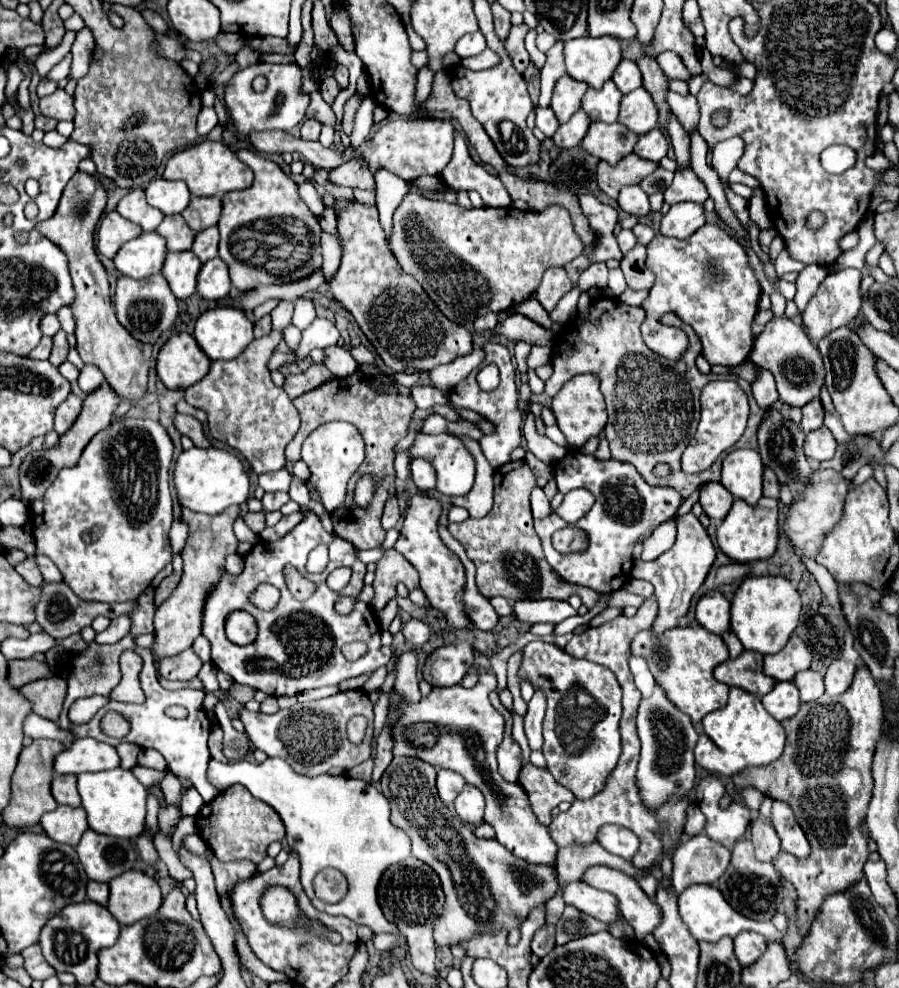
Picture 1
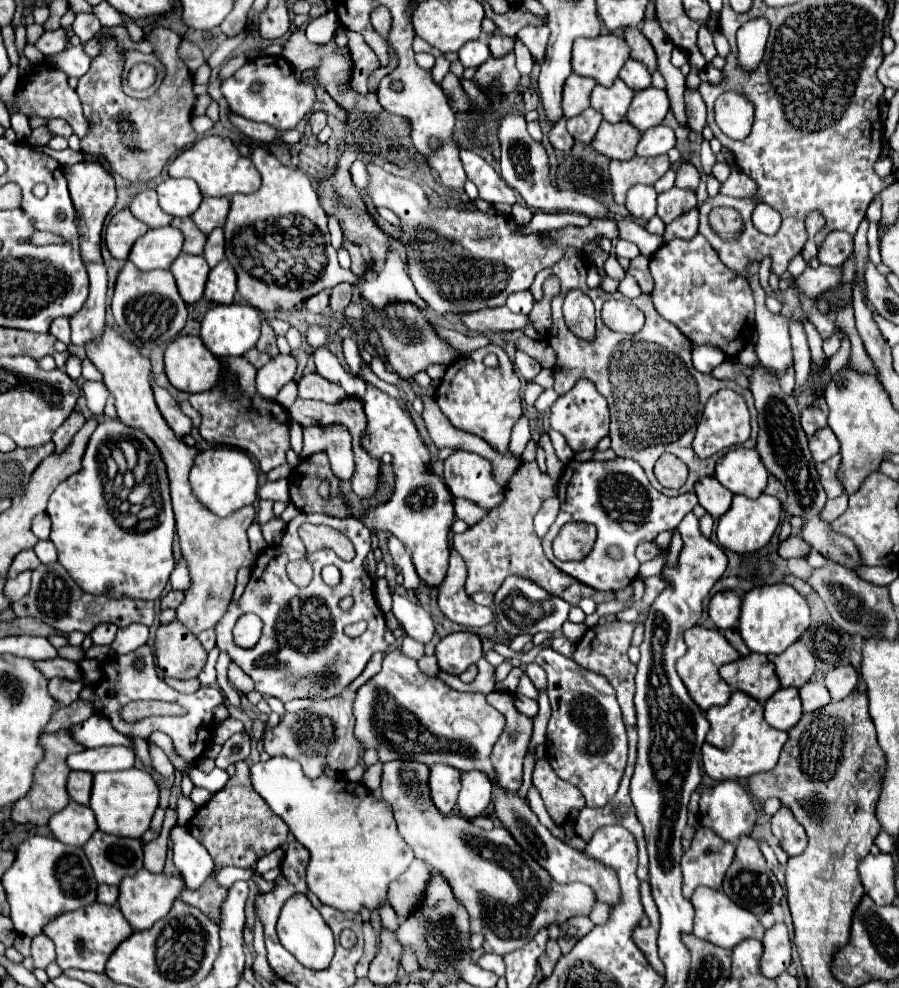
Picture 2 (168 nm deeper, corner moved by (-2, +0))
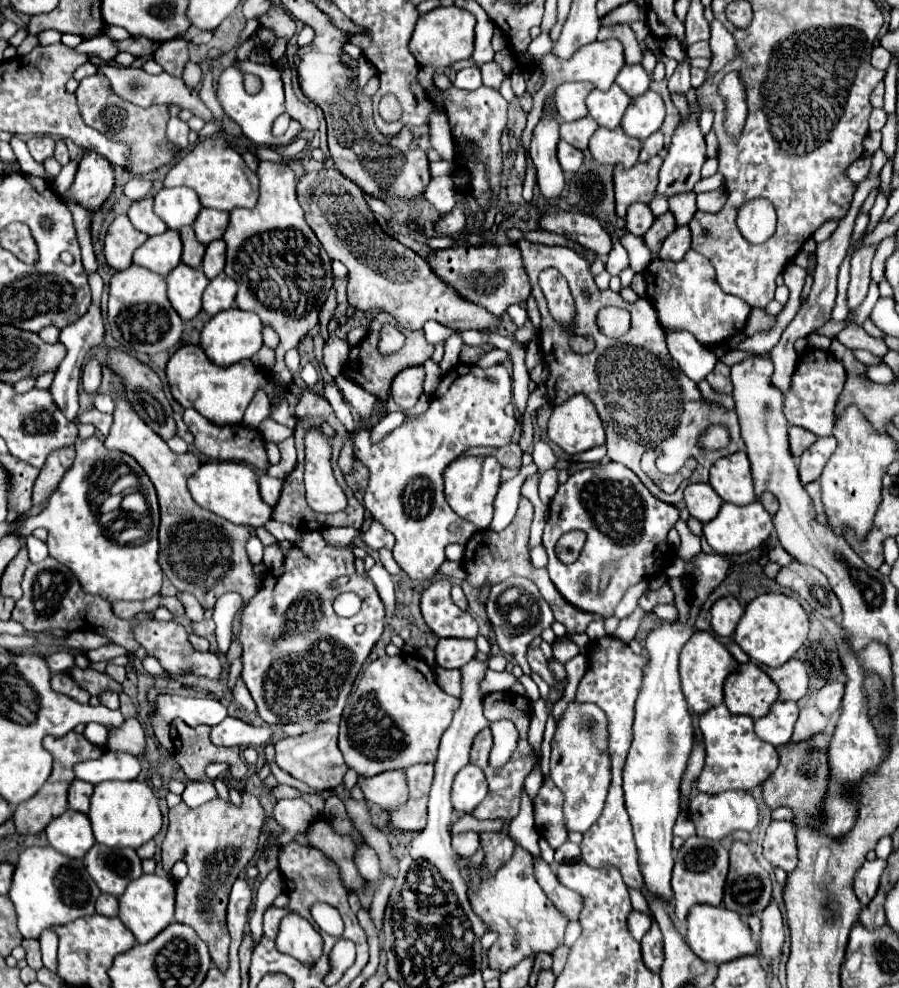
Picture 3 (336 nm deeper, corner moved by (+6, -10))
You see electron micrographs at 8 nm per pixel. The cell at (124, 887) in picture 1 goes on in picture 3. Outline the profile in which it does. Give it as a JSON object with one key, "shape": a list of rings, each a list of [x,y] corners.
{"shape":[[[143,874],[133,880],[125,894],[119,898],[119,920],[135,934],[139,944],[153,940],[161,930],[165,930],[173,922],[175,912],[175,882],[167,876]]]}

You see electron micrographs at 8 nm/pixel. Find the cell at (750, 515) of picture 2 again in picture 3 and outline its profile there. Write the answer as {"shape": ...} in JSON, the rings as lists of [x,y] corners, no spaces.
{"shape":[[[723,502],[719,514],[707,522],[703,526],[703,534],[709,542],[709,546],[717,552],[717,554],[745,554],[753,548],[759,548],[765,538],[769,538],[769,534],[773,532],[773,522],[771,522],[771,514],[761,506],[761,502],[749,502],[745,506],[737,506],[731,502]]]}

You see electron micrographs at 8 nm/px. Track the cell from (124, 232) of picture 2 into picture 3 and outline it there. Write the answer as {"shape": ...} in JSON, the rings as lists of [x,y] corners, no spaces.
{"shape":[[[117,216],[111,226],[107,228],[107,236],[105,236],[105,258],[107,264],[115,270],[125,270],[131,266],[131,258],[133,252],[145,244],[149,236],[145,232],[139,232],[129,218]]]}

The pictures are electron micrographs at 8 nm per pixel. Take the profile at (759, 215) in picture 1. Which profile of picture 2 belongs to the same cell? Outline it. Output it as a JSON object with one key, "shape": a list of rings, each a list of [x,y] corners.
{"shape":[[[733,168],[729,180],[725,184],[721,184],[719,192],[725,196],[731,196],[731,198],[749,198],[749,196],[755,196],[757,184],[753,180],[749,180],[739,168]]]}

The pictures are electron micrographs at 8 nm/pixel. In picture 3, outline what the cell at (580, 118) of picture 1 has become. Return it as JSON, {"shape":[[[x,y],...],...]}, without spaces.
{"shape":[[[585,116],[577,122],[563,122],[561,124],[561,140],[569,142],[571,146],[575,146],[579,150],[587,150],[589,138],[595,134],[597,126],[599,124],[591,116]]]}

